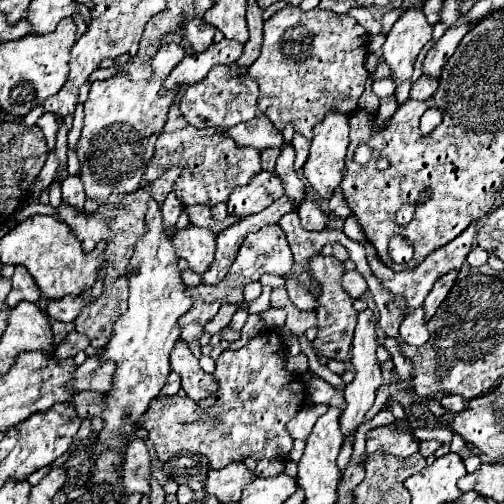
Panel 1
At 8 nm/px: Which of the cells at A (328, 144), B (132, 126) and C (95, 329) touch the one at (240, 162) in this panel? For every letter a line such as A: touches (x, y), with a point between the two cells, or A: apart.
A: apart
B: touches (154, 145)
C: touches (162, 173)

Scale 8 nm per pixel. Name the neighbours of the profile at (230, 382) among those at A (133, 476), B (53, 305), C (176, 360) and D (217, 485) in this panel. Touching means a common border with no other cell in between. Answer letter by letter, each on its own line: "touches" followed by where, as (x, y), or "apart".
A: touches (148, 445)
B: apart
C: touches (207, 395)
D: touches (227, 465)

